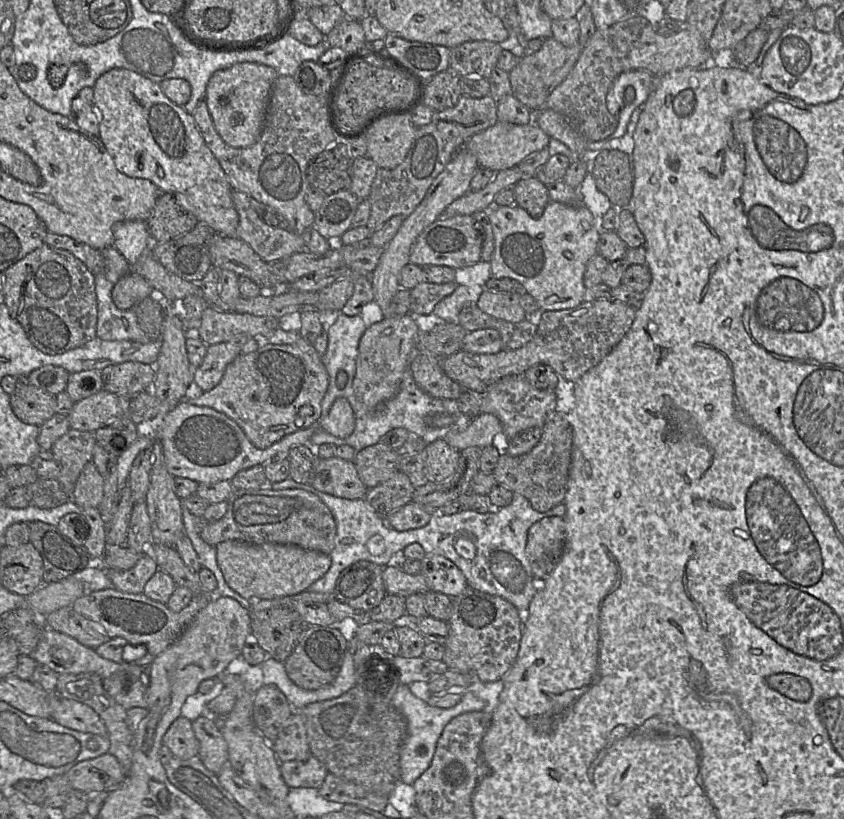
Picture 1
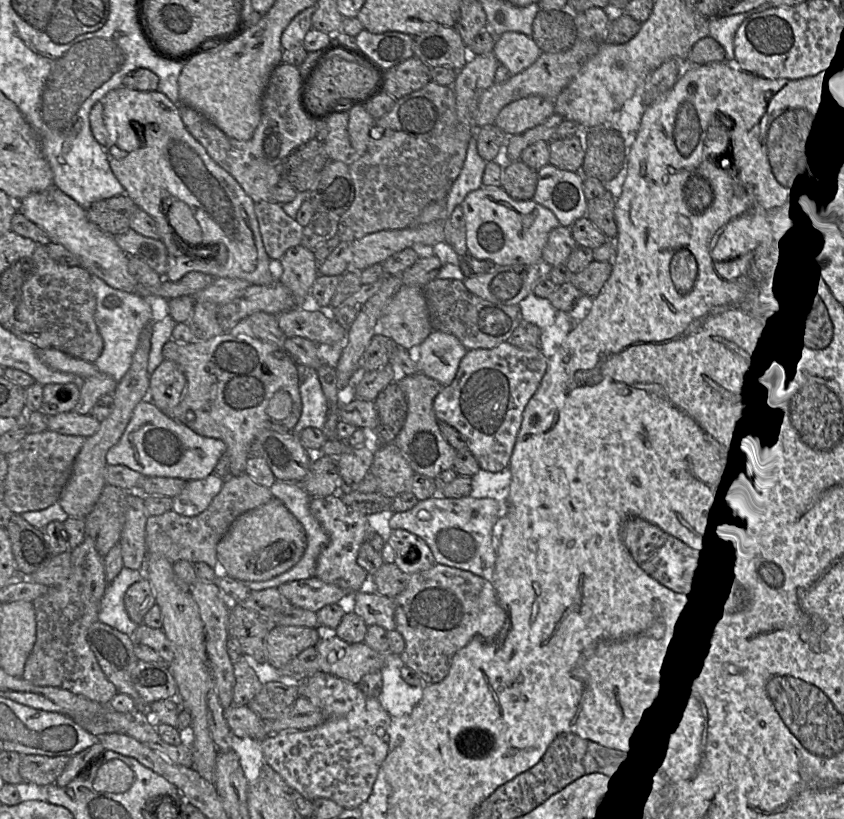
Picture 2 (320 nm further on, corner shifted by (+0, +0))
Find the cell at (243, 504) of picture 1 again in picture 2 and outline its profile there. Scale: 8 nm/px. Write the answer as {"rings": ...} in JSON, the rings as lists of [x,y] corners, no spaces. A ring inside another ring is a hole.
{"rings":[[[246,472],[225,479],[220,492],[200,514],[187,517],[170,510],[161,515],[148,516],[145,529],[147,553],[160,555],[173,564],[179,560],[203,562],[218,569],[216,547],[232,522],[241,514],[273,499],[269,488],[255,482]]]}

